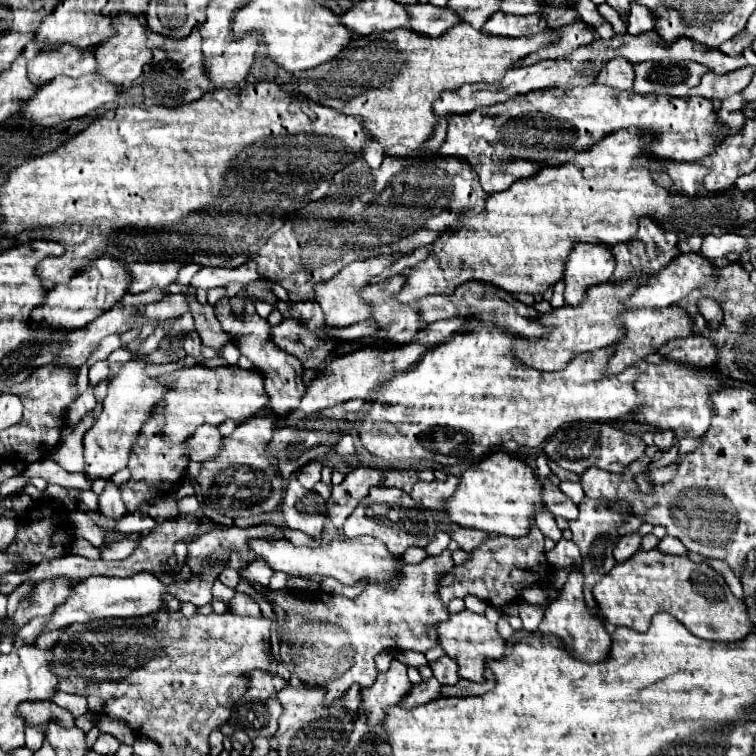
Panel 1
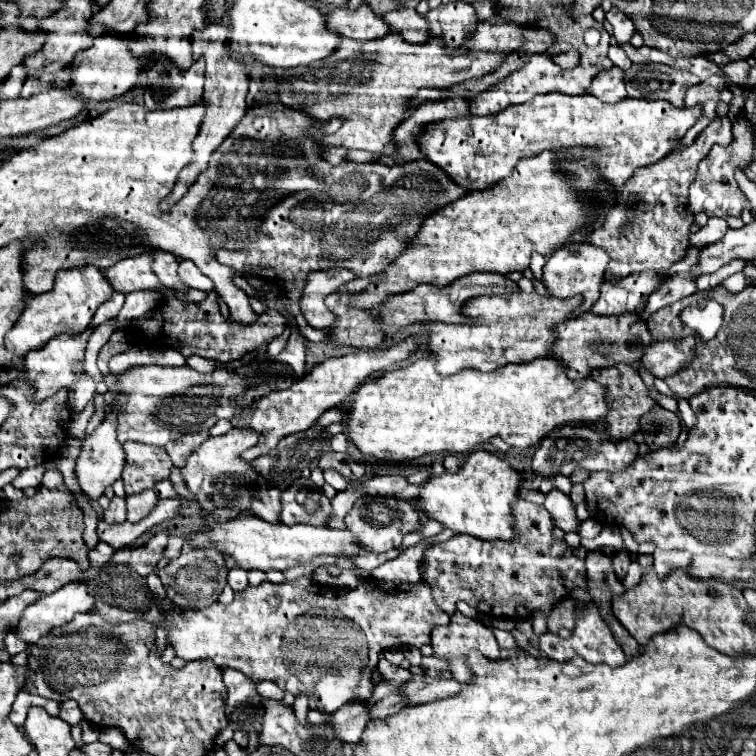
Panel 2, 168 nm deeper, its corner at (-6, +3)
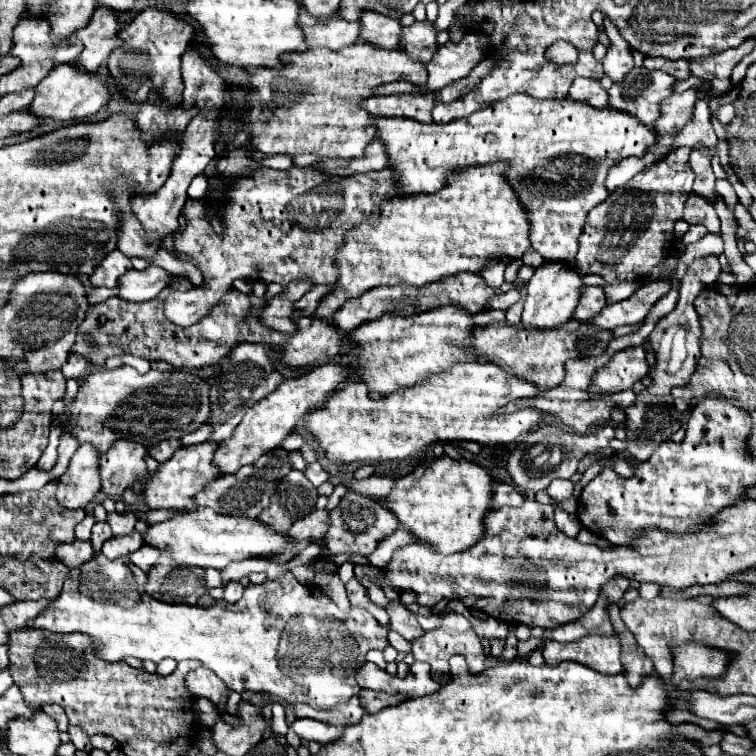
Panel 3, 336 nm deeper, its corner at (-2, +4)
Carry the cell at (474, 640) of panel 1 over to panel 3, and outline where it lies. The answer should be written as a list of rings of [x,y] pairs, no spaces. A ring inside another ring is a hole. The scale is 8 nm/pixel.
[[[446,612],[444,620],[438,628],[426,632],[424,636],[416,638],[416,642],[412,642],[412,654],[416,660],[428,662],[432,666],[432,674],[448,674],[448,666],[446,666],[446,658],[450,658],[452,654],[460,654],[466,658],[468,670],[472,670],[472,674],[480,674],[486,668],[486,656],[482,652],[480,646],[480,638],[476,636],[476,632],[472,630],[472,624],[468,618],[454,614],[454,612]]]

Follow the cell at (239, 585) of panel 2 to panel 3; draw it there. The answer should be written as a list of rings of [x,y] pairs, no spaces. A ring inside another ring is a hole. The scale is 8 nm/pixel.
[[[228,582],[228,584],[224,586],[224,600],[230,602],[230,604],[234,604],[234,602],[240,600],[242,592],[244,592],[244,588],[242,588],[240,582]]]

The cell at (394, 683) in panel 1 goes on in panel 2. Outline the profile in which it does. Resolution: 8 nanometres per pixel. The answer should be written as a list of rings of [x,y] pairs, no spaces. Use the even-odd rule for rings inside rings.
[[[356,701],[356,703],[346,703],[332,715],[332,723],[336,727],[336,733],[342,741],[346,743],[358,743],[360,735],[364,731],[364,725],[370,721],[368,715],[368,703]]]

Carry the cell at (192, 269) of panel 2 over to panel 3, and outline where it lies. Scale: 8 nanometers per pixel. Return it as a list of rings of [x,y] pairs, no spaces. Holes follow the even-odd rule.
[[[148,266],[146,270],[128,270],[124,278],[120,278],[118,286],[118,298],[124,298],[126,302],[146,302],[158,296],[168,284],[172,276],[158,268],[158,266]]]

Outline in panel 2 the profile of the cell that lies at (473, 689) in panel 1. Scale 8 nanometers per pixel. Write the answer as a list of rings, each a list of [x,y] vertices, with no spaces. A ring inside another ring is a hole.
[[[414,675],[408,683],[406,683],[406,695],[404,699],[410,705],[416,703],[426,703],[426,701],[434,701],[434,699],[444,699],[450,695],[456,695],[460,689],[464,687],[464,683],[456,681],[456,679],[428,679],[428,675]]]

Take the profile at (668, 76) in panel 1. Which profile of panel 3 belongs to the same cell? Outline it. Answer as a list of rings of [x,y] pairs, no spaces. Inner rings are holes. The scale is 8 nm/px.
[[[634,68],[624,84],[612,84],[608,90],[608,108],[628,112],[652,126],[660,116],[660,102],[672,94],[674,84],[676,80],[666,72]]]

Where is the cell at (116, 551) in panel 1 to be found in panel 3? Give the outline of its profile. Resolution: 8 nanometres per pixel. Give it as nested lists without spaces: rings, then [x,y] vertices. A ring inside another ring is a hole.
[[[74,540],[70,544],[58,544],[54,556],[60,558],[60,562],[64,562],[68,568],[80,568],[84,562],[88,562],[92,558],[94,550],[90,542],[82,542],[82,540]]]

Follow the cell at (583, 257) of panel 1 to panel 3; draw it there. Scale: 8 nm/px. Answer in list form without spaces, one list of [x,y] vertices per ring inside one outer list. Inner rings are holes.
[[[550,262],[536,268],[534,276],[528,282],[528,296],[524,302],[522,324],[534,330],[558,330],[560,326],[564,326],[564,322],[568,322],[568,318],[572,318],[582,288],[584,288],[582,276],[574,270],[564,268],[558,262]]]

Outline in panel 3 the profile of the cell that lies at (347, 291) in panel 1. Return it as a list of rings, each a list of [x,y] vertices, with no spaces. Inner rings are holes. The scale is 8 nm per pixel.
[[[296,280],[290,282],[278,296],[274,296],[272,300],[266,302],[266,306],[260,312],[260,322],[276,332],[282,334],[294,334],[296,332],[296,324],[290,320],[292,312],[294,312],[294,302],[300,300],[308,290],[312,288],[312,284],[308,280]]]

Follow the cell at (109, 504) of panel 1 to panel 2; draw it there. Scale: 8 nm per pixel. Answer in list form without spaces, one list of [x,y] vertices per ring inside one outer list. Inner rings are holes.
[[[114,497],[110,501],[110,507],[104,511],[106,523],[122,523],[126,521],[126,501],[122,497]]]

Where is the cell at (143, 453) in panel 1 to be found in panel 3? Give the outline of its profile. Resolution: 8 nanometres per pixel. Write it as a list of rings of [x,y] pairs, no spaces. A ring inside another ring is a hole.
[[[132,440],[112,444],[112,448],[100,456],[102,490],[108,496],[118,498],[130,484],[148,478],[144,462],[146,454],[148,454],[146,446]]]

